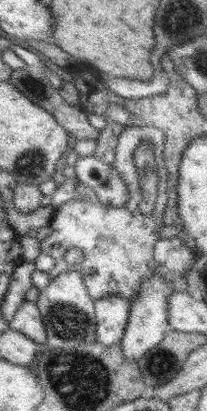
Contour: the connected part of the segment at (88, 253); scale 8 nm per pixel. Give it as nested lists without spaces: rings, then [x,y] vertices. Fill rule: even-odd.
[[[126,126],[120,133],[115,150],[113,167],[122,176],[122,181],[128,185],[130,200],[120,208],[106,206],[99,202],[96,194],[78,182],[76,197],[60,206],[53,212],[50,228],[52,234],[41,242],[41,253],[48,254],[55,260],[54,268],[49,271],[51,278],[64,271],[80,270],[83,281],[92,300],[117,294],[131,301],[135,298],[149,280],[149,276],[157,267],[153,257],[154,245],[160,239],[159,232],[163,224],[163,214],[168,203],[167,181],[168,174],[163,161],[163,148],[165,147],[165,134],[153,126]],[[147,140],[153,144],[155,160],[157,160],[157,176],[159,177],[159,190],[152,214],[142,214],[140,204],[142,201],[140,182],[134,164],[134,151],[141,142]],[[69,248],[80,248],[84,253],[84,261],[79,264],[69,264],[63,260],[64,253]]]

